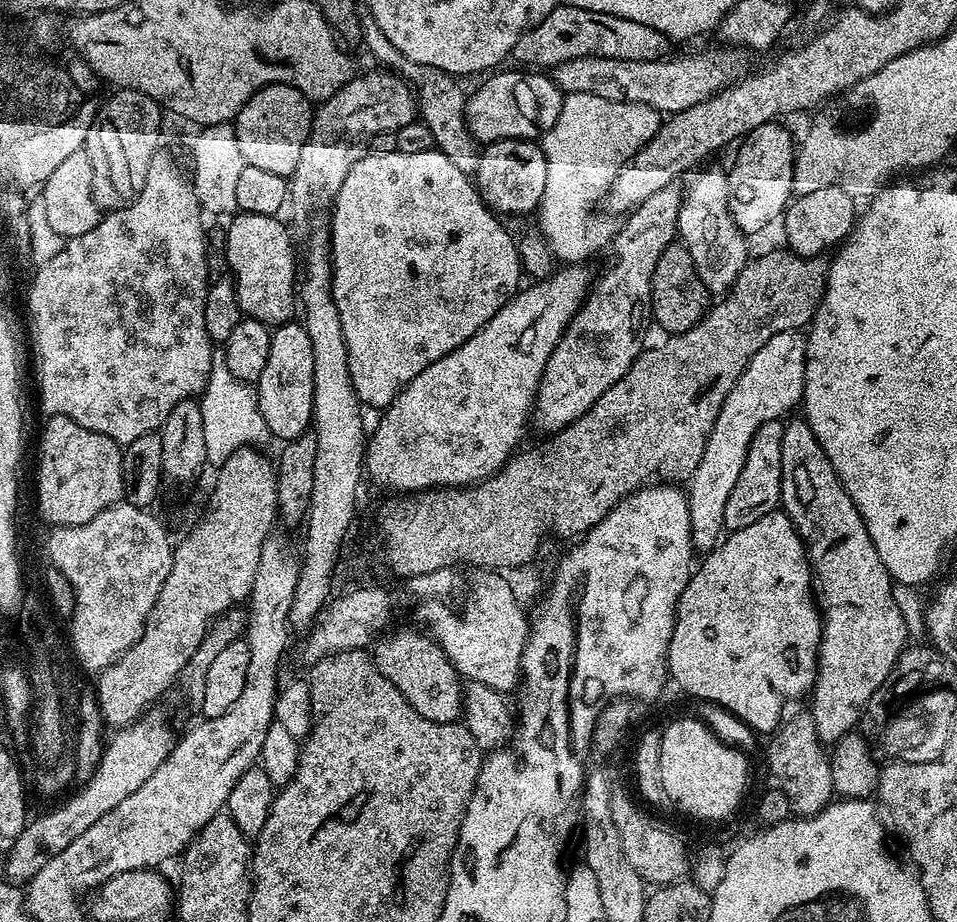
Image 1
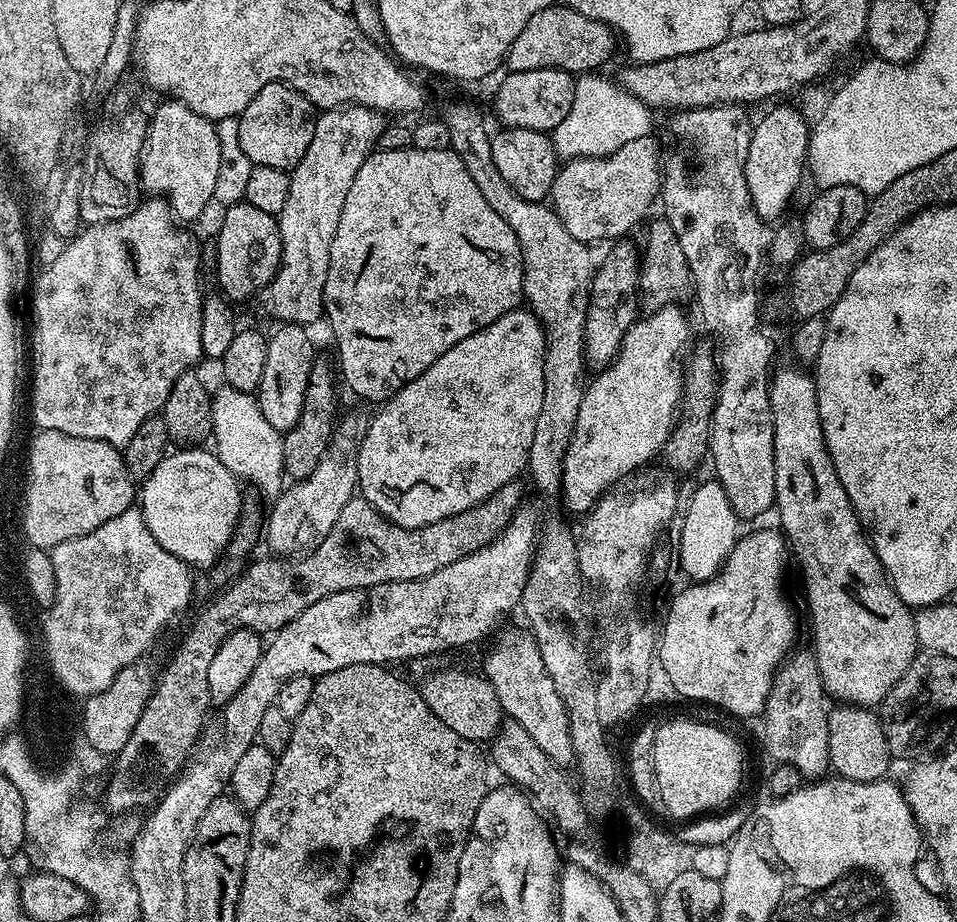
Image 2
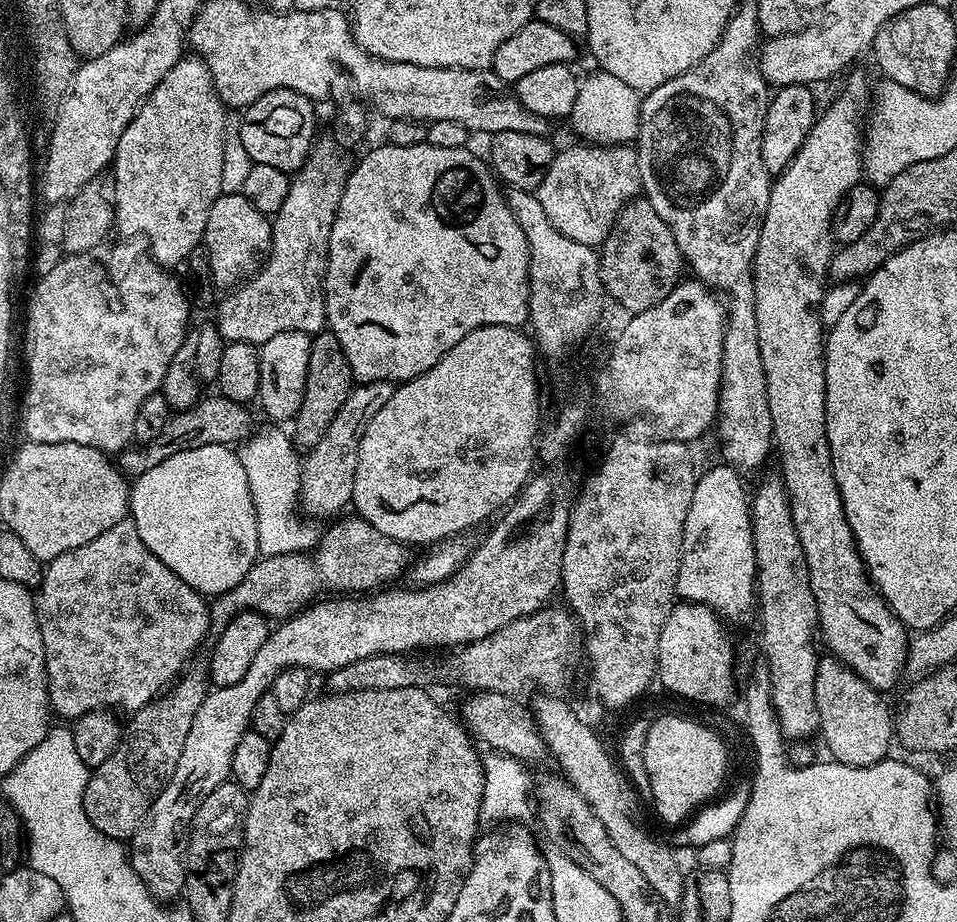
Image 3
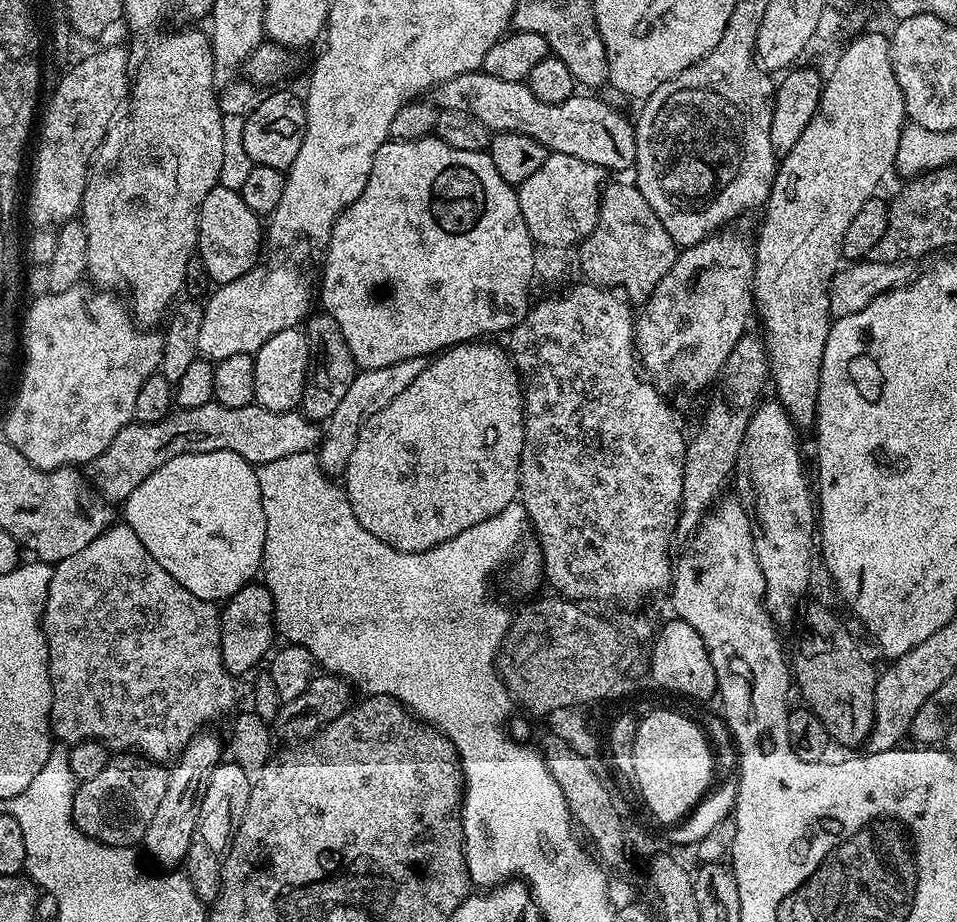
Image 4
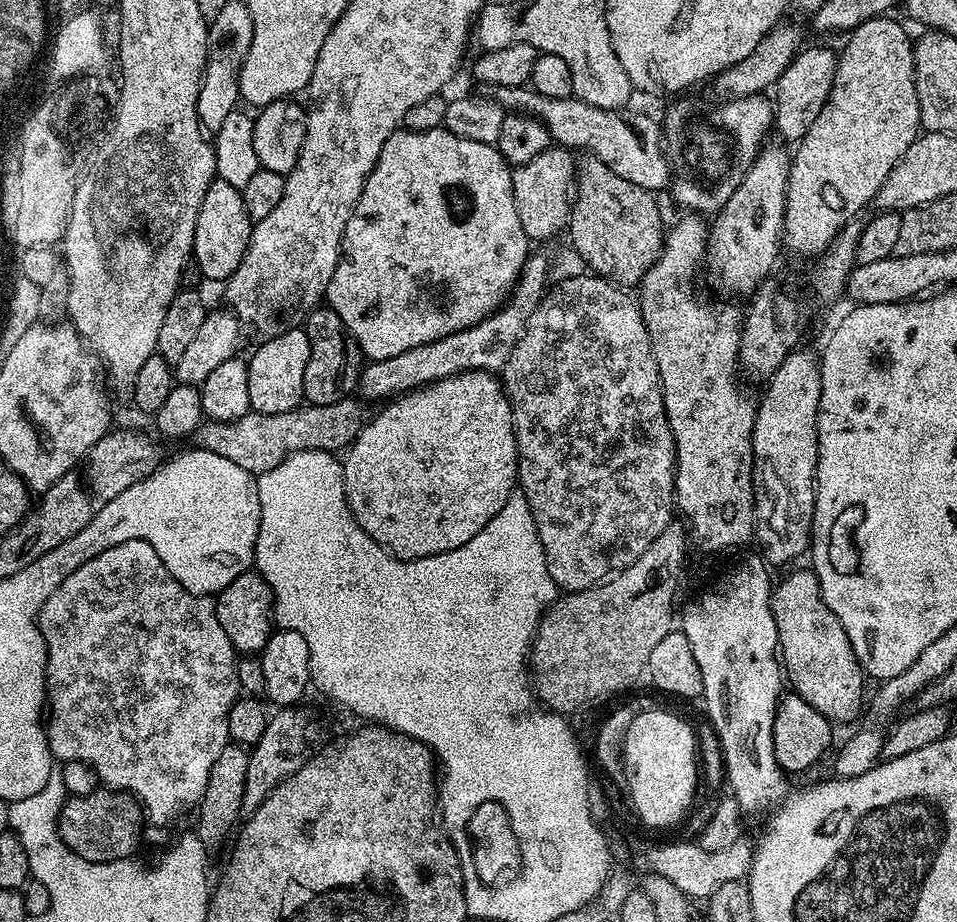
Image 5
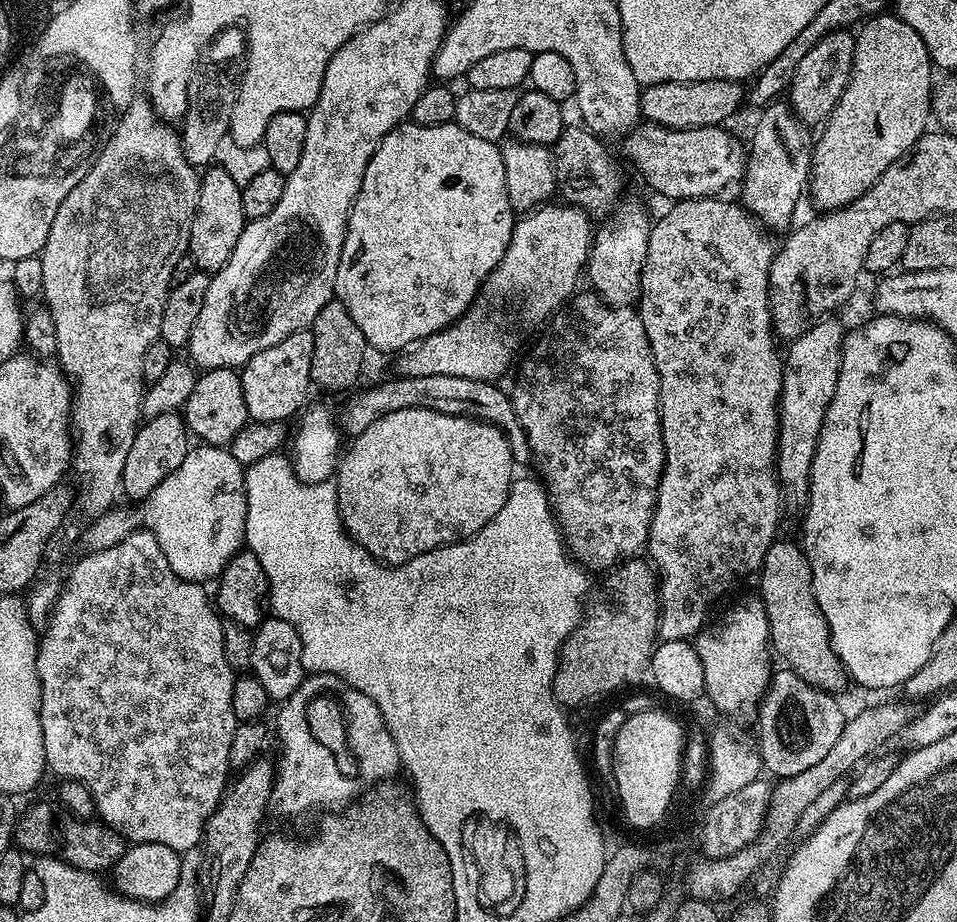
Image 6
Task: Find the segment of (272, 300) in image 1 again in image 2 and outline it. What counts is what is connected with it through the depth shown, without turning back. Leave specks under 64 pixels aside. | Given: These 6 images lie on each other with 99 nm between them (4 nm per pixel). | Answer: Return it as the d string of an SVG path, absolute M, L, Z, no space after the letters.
M243 202L223 209L224 221L216 232L216 280L229 301L248 300L265 291L280 269L282 242L280 221L275 216Z

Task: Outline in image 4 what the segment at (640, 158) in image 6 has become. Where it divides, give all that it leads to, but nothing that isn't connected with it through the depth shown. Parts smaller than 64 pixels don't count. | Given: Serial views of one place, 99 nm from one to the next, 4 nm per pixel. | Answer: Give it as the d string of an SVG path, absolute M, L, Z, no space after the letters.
M483 70L470 74L458 74L458 78L450 78L446 82L437 84L431 89L430 96L437 108L441 110L463 110L470 114L470 118L478 118L493 133L517 132L526 134L526 138L534 138L534 142L542 142L542 146L549 153L570 154L570 158L582 158L582 162L590 162L594 166L603 168L609 173L620 172L623 168L631 169L636 163L636 130L631 119L628 120L616 108L611 108L596 94L573 94L566 98L566 102L551 104L542 102L530 91L527 83L506 82L502 78L490 78Z

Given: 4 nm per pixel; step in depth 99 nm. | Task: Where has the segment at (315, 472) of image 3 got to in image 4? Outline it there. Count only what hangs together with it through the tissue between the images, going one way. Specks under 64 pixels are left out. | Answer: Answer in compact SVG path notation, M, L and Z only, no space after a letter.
M419 356L394 362L394 366L378 366L357 371L350 388L338 405L338 410L335 410L333 416L326 421L326 427L322 432L318 455L321 466L329 476L339 477L348 469L350 454L354 454L354 446L358 446L358 434L365 419L382 410L382 406L386 406L388 401L398 398L398 394L402 394L402 390L406 390L406 386L410 386L410 382L418 378L418 374L422 374L425 363L425 357Z

